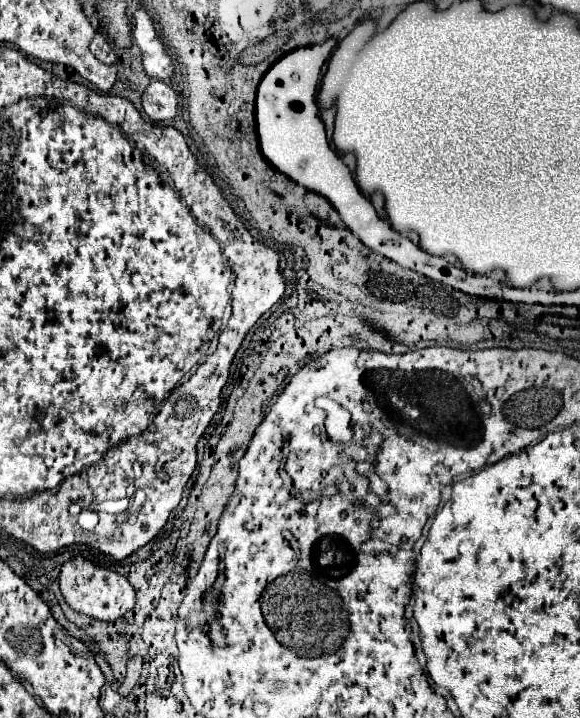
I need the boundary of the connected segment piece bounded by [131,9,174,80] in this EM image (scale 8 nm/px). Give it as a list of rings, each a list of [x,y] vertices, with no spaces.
[[[137,10],[131,18],[134,42],[142,50],[146,74],[154,80],[168,80],[174,76],[174,62],[166,52],[151,18],[145,10]]]

